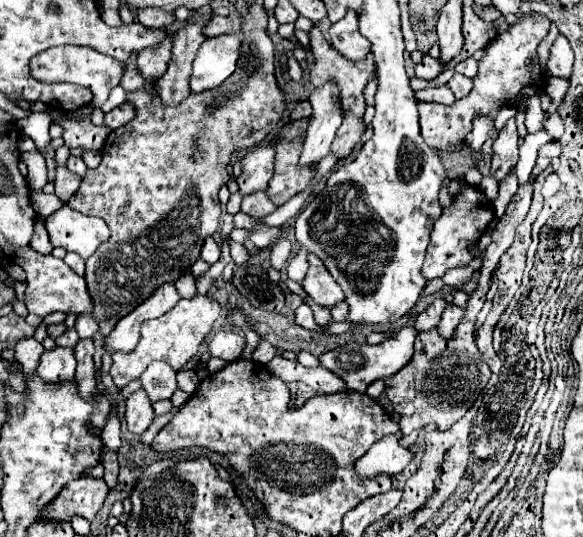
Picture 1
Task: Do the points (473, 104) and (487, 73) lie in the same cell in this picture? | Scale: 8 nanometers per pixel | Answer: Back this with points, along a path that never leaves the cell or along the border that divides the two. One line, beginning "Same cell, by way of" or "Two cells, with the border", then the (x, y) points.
Same cell, by way of (485, 90)

